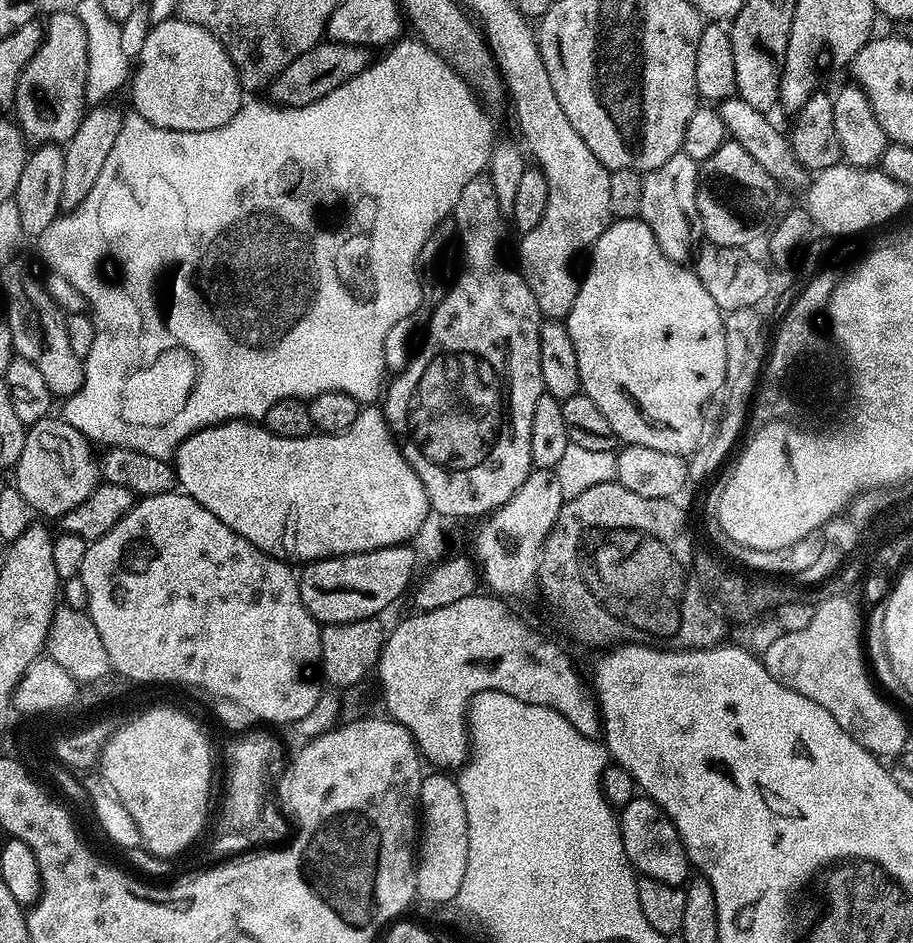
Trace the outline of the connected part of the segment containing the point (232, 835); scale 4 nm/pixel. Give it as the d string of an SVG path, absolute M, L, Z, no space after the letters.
M262 728L239 731L230 736L224 746L224 790L220 812L214 818L212 848L221 856L236 856L247 851L246 846L264 846L285 839L288 822L285 817L264 819L264 806L270 782L281 767L279 742Z

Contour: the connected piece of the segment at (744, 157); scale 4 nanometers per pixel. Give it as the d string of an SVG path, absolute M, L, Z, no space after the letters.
M729 139L722 146L718 146L718 150L714 150L714 154L710 154L708 160L700 164L700 182L696 185L696 205L700 211L703 235L711 243L722 246L731 248L752 246L760 235L764 236L769 231L773 223L772 211L776 208L776 191L778 191L776 180L770 178L770 174L766 174L766 170L762 170L758 162L754 162L754 157L749 152L742 150L738 141Z

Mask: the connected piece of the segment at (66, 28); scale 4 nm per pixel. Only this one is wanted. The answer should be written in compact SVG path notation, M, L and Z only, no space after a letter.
M75 11L56 12L44 24L44 41L38 54L30 58L18 82L14 120L19 124L25 141L33 145L63 145L78 130L86 111L86 30Z

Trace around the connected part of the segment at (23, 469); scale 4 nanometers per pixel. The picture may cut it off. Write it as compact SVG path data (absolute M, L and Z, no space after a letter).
M45 418L27 425L22 454L14 465L14 487L35 515L37 512L40 516L62 518L74 510L78 502L90 498L102 477L97 453L92 453L93 445L89 440L63 418L52 419Z

